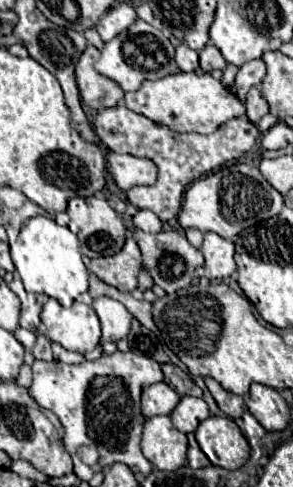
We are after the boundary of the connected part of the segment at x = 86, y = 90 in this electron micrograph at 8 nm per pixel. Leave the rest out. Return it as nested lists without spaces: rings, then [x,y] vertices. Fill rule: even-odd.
[[[87,45],[75,69],[81,101],[95,111],[123,103],[123,95],[125,95],[117,83],[95,71],[97,59],[99,59],[99,49]]]

